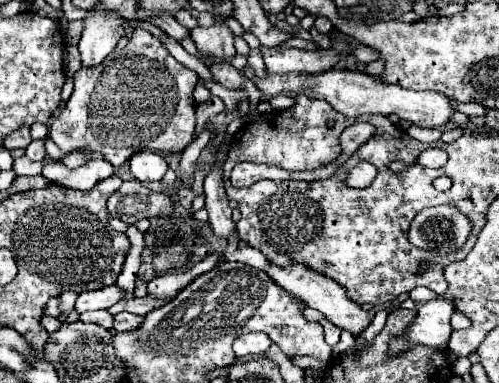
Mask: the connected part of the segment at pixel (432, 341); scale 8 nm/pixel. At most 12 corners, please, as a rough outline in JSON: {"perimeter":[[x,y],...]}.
{"perimeter":[[414,305],[416,319],[390,343],[388,357],[426,345],[446,349],[454,305]]}

